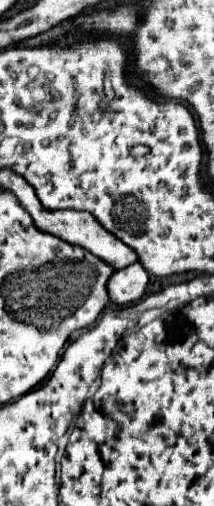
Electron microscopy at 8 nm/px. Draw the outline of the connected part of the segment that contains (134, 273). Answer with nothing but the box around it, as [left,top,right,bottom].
[107,262,149,306]

